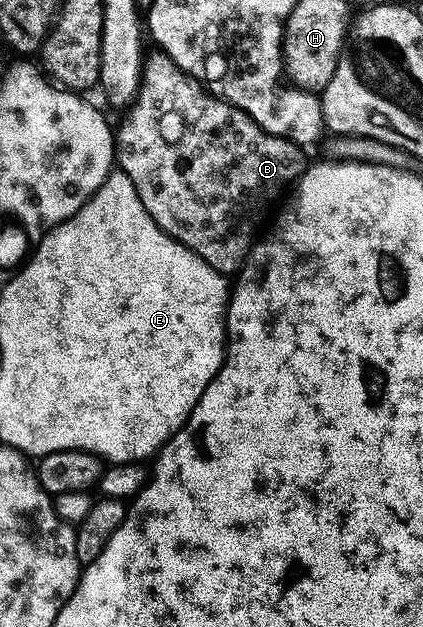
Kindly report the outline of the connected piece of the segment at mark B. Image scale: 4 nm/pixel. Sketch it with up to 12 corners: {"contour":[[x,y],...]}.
{"contour":[[166,51],[115,131],[143,209],[222,275],[305,173]]}

